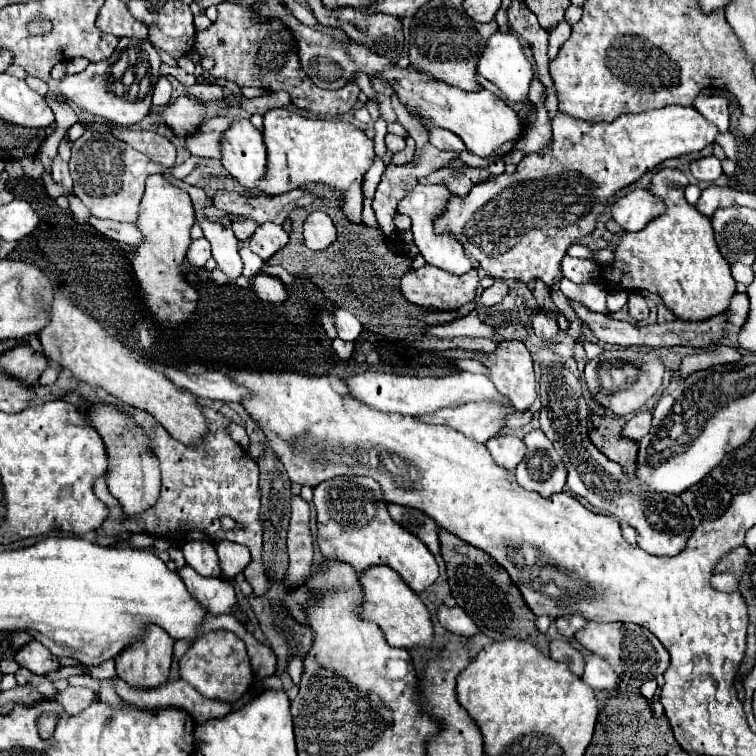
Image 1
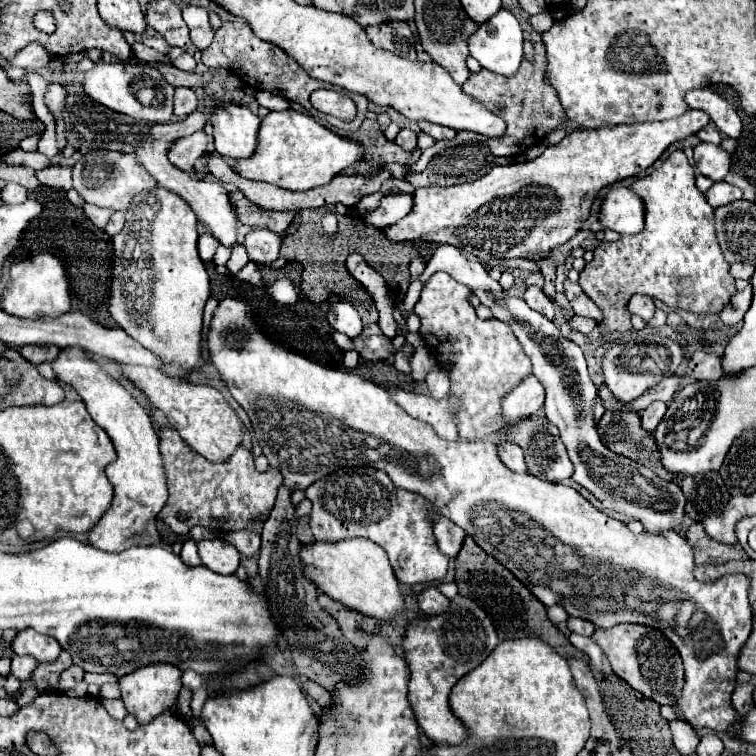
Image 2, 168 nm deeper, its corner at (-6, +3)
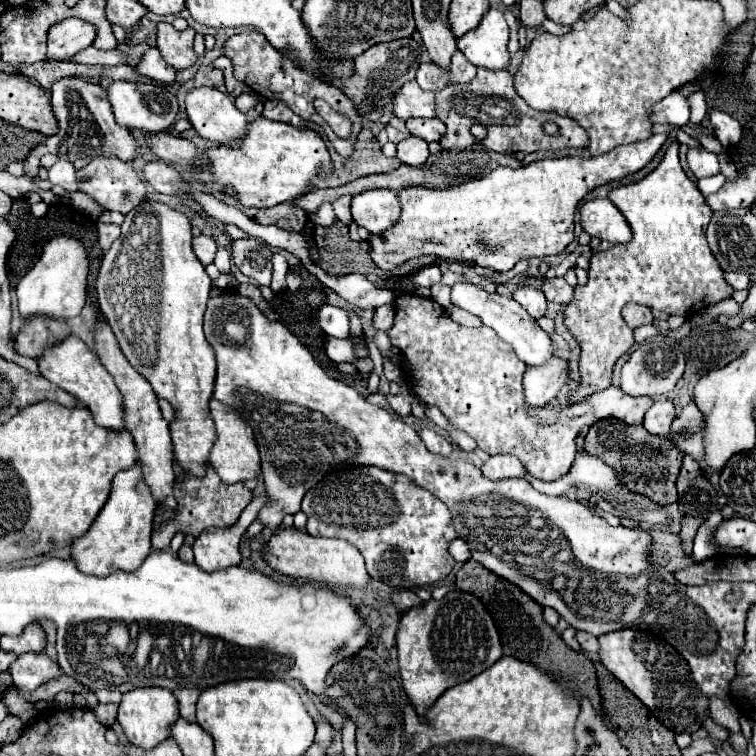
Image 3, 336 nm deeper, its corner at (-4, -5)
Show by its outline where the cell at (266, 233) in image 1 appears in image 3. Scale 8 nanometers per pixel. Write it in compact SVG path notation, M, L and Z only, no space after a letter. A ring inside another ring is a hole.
M243 238L233 242L233 260L239 266L239 270L257 280L261 286L269 286L271 282L271 270L273 270L273 250L257 240L257 238Z

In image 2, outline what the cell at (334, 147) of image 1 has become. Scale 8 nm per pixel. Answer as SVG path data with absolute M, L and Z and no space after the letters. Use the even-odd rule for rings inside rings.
M295 110L269 112L257 134L257 148L251 158L235 160L233 170L249 180L261 180L285 190L311 190L329 184L337 174L347 166L363 158L363 146L359 142L341 138L315 122L311 116L305 116Z

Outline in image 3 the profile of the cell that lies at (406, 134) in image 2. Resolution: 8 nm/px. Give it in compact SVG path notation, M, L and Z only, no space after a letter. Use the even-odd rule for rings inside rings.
M407 136L397 144L397 158L407 166L419 166L427 160L427 156L429 156L427 142L415 136Z

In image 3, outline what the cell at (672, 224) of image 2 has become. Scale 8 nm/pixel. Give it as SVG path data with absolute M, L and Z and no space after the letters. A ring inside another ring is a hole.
M673 142L667 148L663 162L643 180L627 186L613 188L609 192L613 204L623 212L625 220L633 230L633 240L629 244L615 244L605 252L597 252L591 258L589 268L589 282L585 286L575 286L575 298L565 308L565 324L575 336L581 346L581 386L571 392L571 402L581 402L585 396L593 392L601 392L603 388L611 386L611 372L619 356L623 356L635 344L633 329L631 329L621 316L621 310L629 302L639 302L655 310L663 310L667 314L677 316L691 316L711 304L731 298L733 288L725 282L723 270L719 268L715 256L711 256L707 244L707 224L711 220L711 208L707 206L703 194L699 192L697 184L687 178L679 162L679 144Z

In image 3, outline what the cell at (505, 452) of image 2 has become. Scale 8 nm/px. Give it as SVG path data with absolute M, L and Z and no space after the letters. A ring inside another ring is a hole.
M491 456L483 466L483 474L491 480L503 478L525 478L527 470L515 456Z

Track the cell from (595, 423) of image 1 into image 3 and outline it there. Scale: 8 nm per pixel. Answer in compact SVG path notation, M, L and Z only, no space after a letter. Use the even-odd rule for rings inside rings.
M599 420L595 422L585 436L585 450L603 458L611 468L623 474L623 482L637 494L643 494L657 504L673 504L677 502L675 480L681 470L683 454L675 448L675 444L665 436L649 434L641 424L629 426L617 420Z

